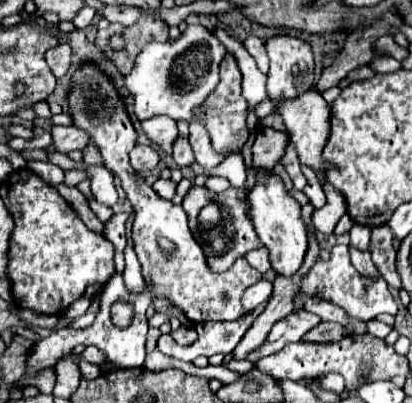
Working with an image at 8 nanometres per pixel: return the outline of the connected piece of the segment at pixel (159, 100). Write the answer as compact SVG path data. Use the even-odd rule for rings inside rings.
M188 25L188 29L180 35L180 39L166 43L152 41L144 45L140 55L136 57L132 71L124 79L126 89L130 91L130 95L134 95L134 115L138 119L168 115L174 121L188 121L190 125L188 141L194 149L196 161L204 169L214 169L228 157L228 153L214 151L202 119L196 117L194 113L194 109L198 109L206 101L206 97L216 89L220 81L222 59L214 59L214 57L224 57L224 51L226 51L224 45L212 43L212 33L208 29L200 25ZM196 49L198 49L198 59L196 59Z

